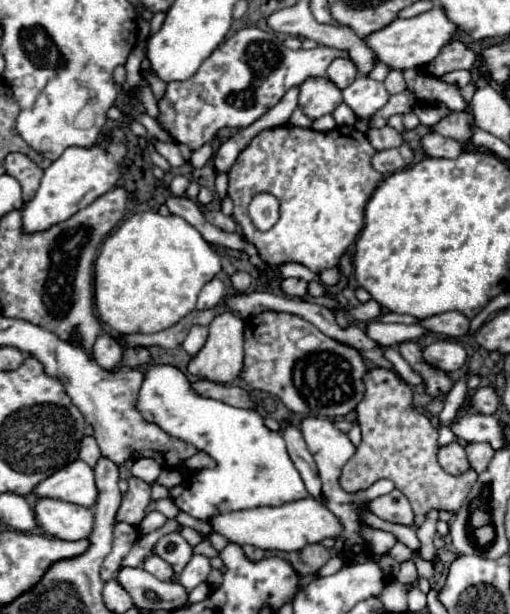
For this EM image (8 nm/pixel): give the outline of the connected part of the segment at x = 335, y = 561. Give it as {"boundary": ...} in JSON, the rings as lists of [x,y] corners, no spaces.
{"boundary":[[[338,556],[332,557],[326,564],[316,573],[318,577],[325,577],[338,572],[343,568],[343,561]]]}

